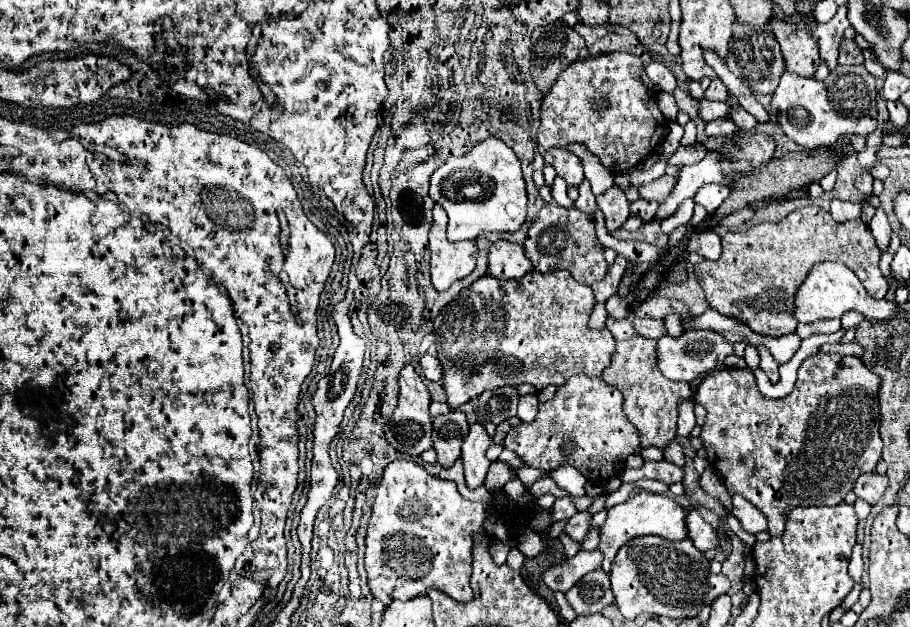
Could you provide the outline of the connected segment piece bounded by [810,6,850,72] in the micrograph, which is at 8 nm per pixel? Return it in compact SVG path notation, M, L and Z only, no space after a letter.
M840 6L830 22L826 22L826 24L814 22L810 28L820 46L820 60L828 66L830 72L838 66L838 46L840 46L844 30L850 26L846 12L848 12L846 6Z

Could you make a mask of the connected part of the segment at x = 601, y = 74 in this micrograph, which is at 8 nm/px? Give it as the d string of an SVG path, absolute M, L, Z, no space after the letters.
M626 52L598 54L570 64L542 100L538 148L544 152L568 144L584 144L612 174L638 166L656 150L668 130L668 120L640 78L642 70L642 58Z

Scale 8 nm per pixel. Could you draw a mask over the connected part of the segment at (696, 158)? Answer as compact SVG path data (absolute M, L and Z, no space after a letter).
M696 144L692 148L684 148L680 146L670 158L668 158L668 166L688 166L688 164L696 164L700 162L700 158L706 156L706 148L702 144Z

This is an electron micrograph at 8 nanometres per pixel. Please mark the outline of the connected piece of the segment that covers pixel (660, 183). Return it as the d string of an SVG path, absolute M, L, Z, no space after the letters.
M664 174L664 176L658 178L658 180L652 180L652 182L648 182L648 184L638 186L638 192L640 192L640 198L644 198L644 200L662 202L662 200L672 192L674 184L676 184L676 178Z

